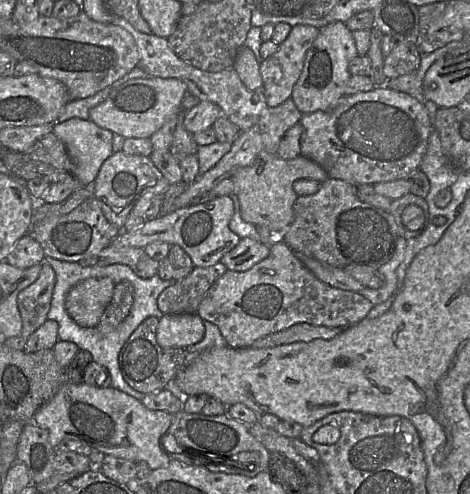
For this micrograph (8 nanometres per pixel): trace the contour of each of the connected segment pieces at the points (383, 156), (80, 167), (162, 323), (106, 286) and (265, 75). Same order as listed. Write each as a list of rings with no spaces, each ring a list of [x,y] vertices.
[[[386,85],[344,96],[328,110],[304,114],[300,124],[303,126],[300,138],[301,155],[317,163],[329,178],[343,180],[355,186],[408,178],[420,169],[432,130],[424,103],[408,93],[397,92]]]
[[[79,118],[53,124],[53,133],[69,153],[73,176],[82,186],[93,185],[102,164],[113,154],[113,133]]]
[[[196,313],[165,314],[159,319],[156,341],[163,348],[186,348],[200,342],[204,320]]]
[[[107,277],[77,283],[65,298],[65,309],[81,327],[96,327],[113,297],[115,283]]]
[[[293,26],[278,50],[261,61],[259,69],[268,107],[276,107],[291,98],[306,53],[319,32],[320,29],[314,26]]]

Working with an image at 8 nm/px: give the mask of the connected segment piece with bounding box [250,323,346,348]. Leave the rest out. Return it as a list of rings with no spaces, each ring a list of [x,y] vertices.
[[[306,323],[295,324],[282,331],[256,340],[250,347],[271,348],[295,342],[310,342],[316,339],[332,339],[346,328],[313,326]]]

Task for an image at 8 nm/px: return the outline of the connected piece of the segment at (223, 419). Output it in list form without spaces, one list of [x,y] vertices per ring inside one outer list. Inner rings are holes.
[[[183,410],[173,415],[168,430],[161,437],[161,447],[171,459],[189,465],[224,464],[224,473],[249,478],[267,470],[270,452],[250,432],[249,426],[224,414],[208,416],[202,413],[186,413]],[[244,451],[258,452],[260,461],[252,471],[235,466],[233,456]]]

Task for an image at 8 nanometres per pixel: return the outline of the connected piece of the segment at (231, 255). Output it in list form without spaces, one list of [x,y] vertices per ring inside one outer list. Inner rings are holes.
[[[243,238],[238,245],[222,257],[228,270],[245,272],[269,256],[270,245],[264,245],[250,238]]]

